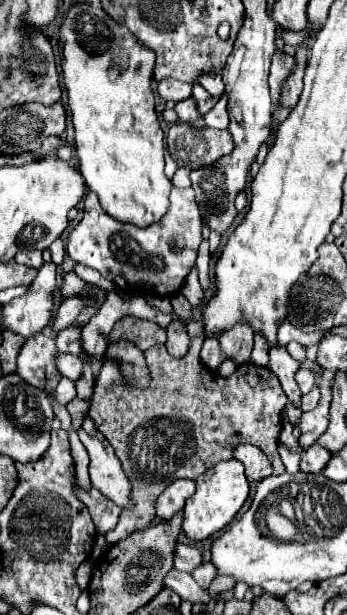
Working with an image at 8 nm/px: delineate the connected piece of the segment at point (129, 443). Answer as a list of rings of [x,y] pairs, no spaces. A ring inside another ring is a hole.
[[[174,293],[170,303],[176,317],[186,317],[186,329],[192,339],[190,353],[182,359],[174,359],[164,345],[146,349],[144,359],[152,379],[146,389],[138,389],[124,379],[118,363],[110,359],[104,361],[94,385],[94,401],[88,415],[120,457],[124,473],[132,483],[134,501],[134,507],[124,509],[118,525],[105,534],[103,554],[110,545],[134,531],[146,529],[156,519],[154,501],[168,483],[180,477],[198,479],[218,461],[232,459],[232,451],[240,443],[260,447],[270,459],[274,473],[284,473],[284,465],[278,457],[278,437],[282,429],[280,413],[288,399],[278,377],[270,373],[268,367],[256,367],[252,363],[238,365],[230,377],[220,377],[218,371],[206,369],[200,361],[202,341],[206,339],[202,321],[192,319],[192,305],[182,293]]]

